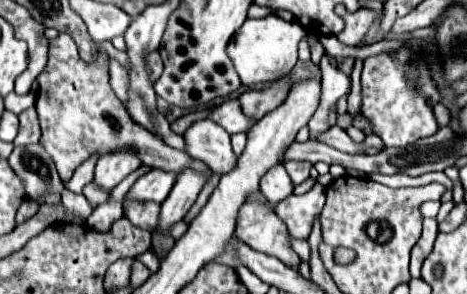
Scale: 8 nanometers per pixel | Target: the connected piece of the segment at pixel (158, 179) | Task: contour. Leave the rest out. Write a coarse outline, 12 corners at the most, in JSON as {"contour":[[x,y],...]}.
{"contour":[[152,169],[140,177],[128,199],[162,203],[176,173]]}

